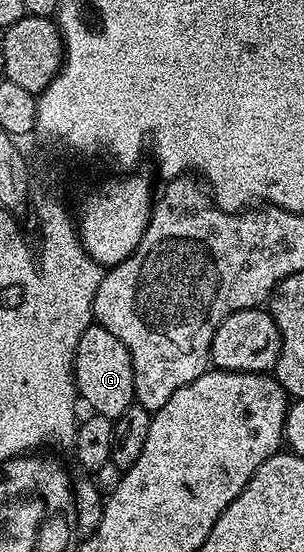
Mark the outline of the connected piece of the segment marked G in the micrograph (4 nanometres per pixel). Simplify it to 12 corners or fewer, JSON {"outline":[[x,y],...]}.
{"outline":[[87,327],[72,361],[81,400],[115,420],[136,398],[110,329]]}

